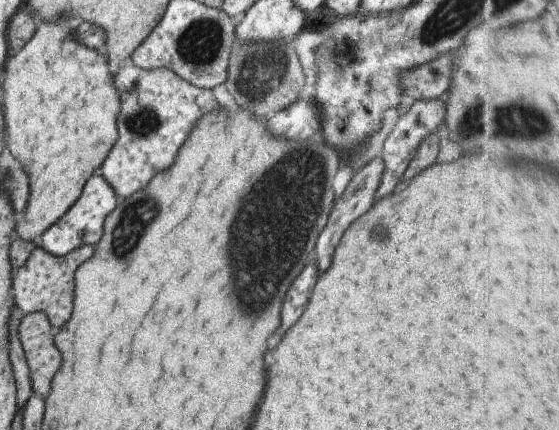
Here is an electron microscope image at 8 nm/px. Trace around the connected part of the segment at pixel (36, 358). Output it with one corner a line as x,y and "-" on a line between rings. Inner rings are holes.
30,313
19,323
18,337
33,393
47,395
49,381
61,363
61,355
53,345
51,325
43,313

